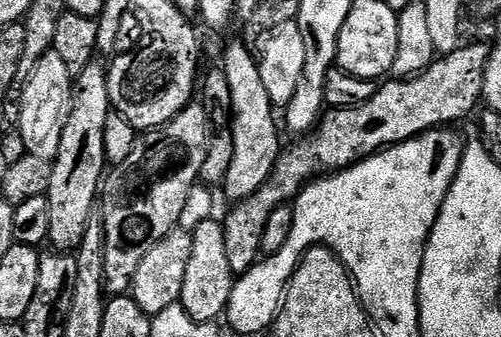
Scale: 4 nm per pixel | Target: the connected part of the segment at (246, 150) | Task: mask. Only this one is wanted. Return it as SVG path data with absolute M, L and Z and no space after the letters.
M234 41L222 53L220 72L228 79L230 92L230 130L232 131L232 163L220 186L226 192L230 203L256 195L260 187L272 175L284 148L284 141L278 138L278 125L274 122L276 106L268 99L268 90L260 79L258 58L242 41Z

